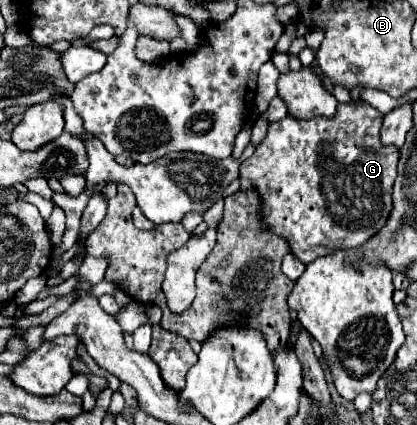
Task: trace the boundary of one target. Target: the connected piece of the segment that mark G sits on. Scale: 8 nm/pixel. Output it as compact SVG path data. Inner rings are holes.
M368 103L338 105L332 119L314 117L296 121L284 117L268 125L266 139L256 147L254 155L240 165L240 177L250 179L262 197L264 225L290 245L290 251L302 261L312 263L316 257L340 249L360 247L376 235L392 209L392 185L396 179L396 165L400 159L398 149L380 143L382 113Z

